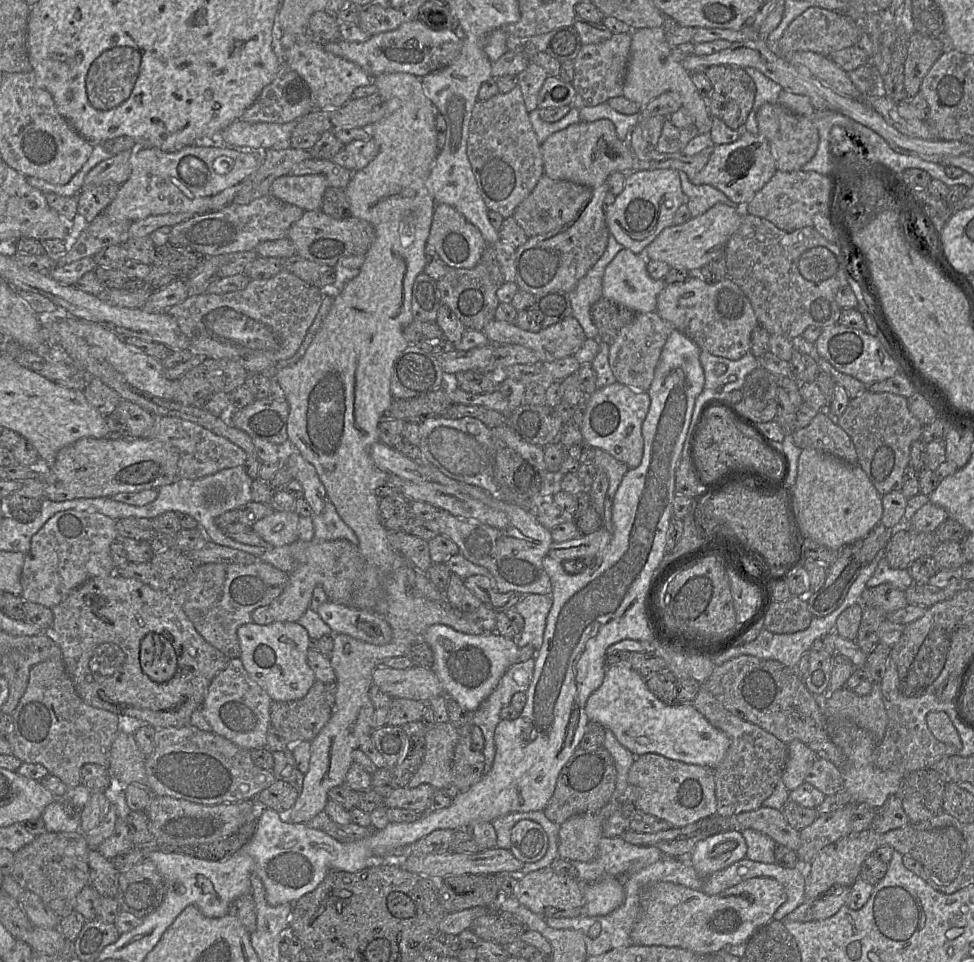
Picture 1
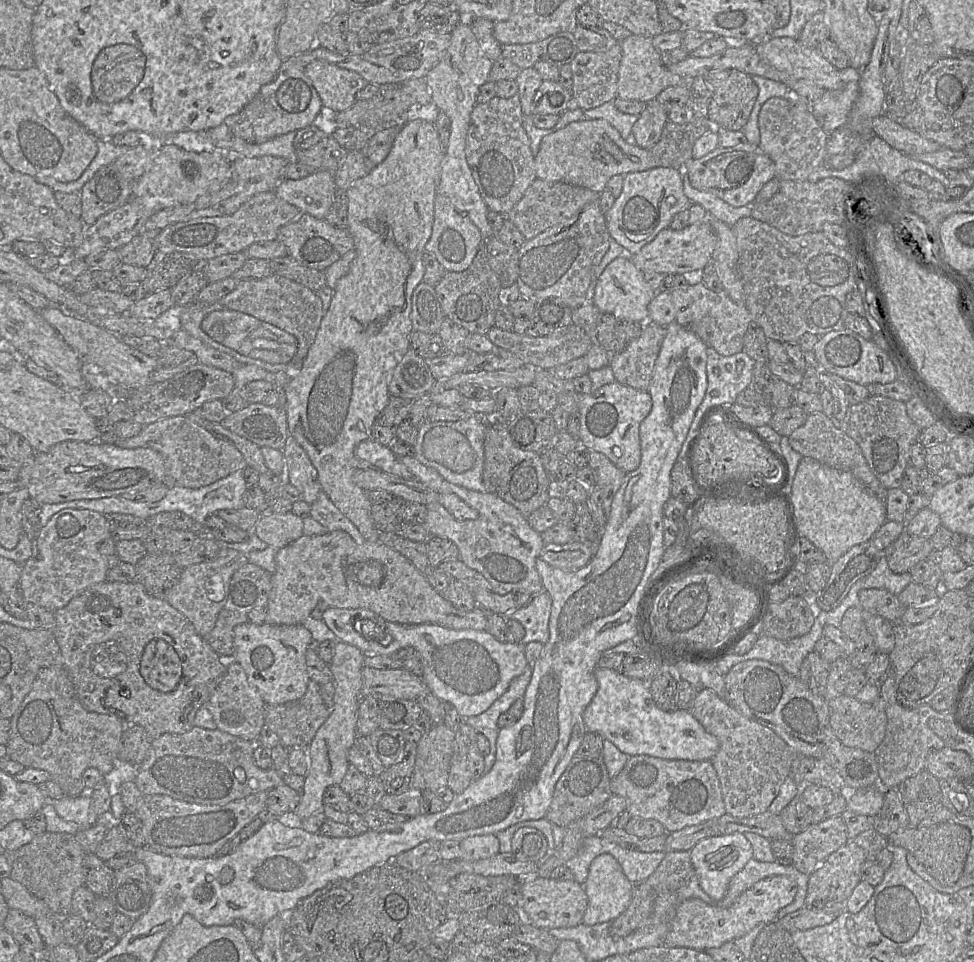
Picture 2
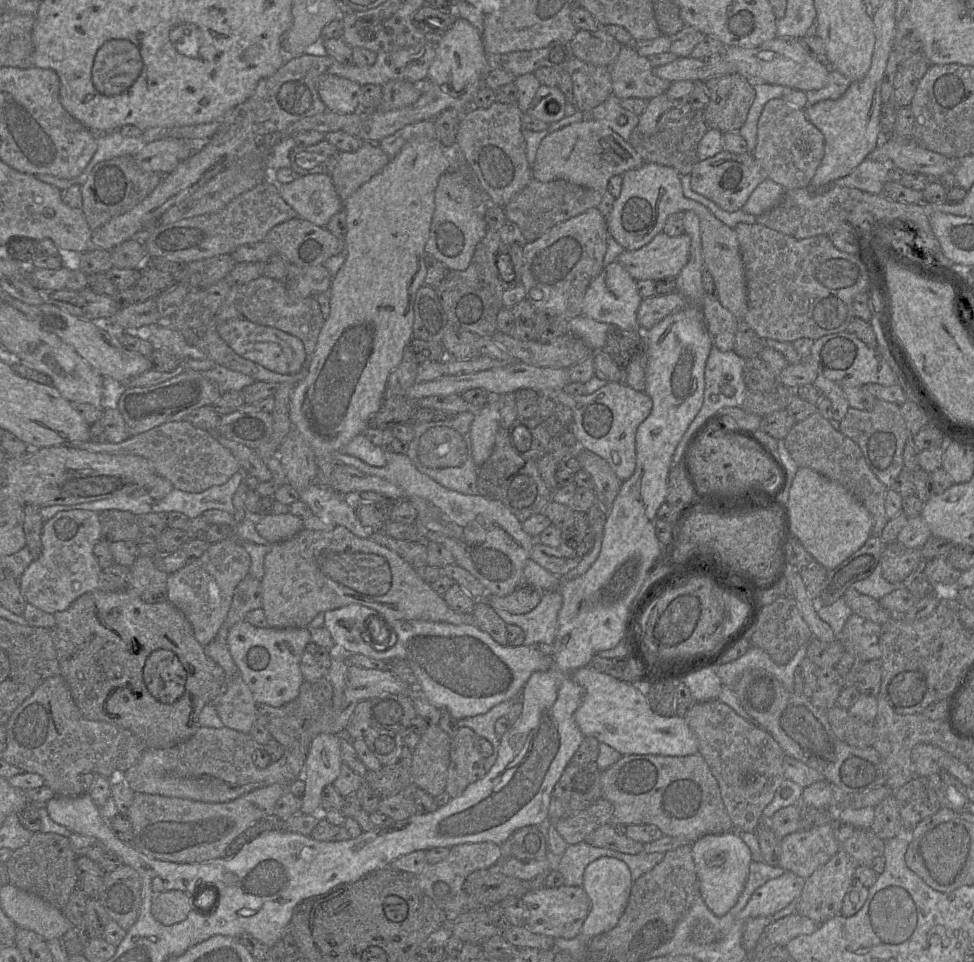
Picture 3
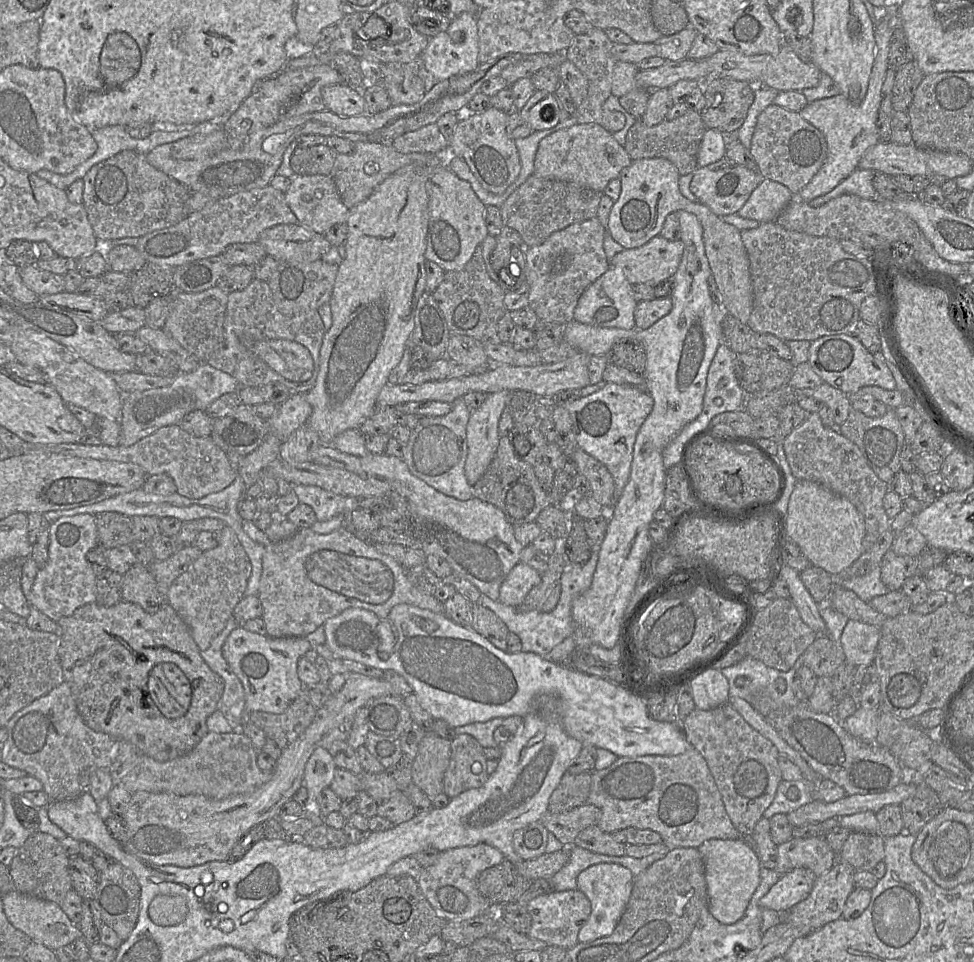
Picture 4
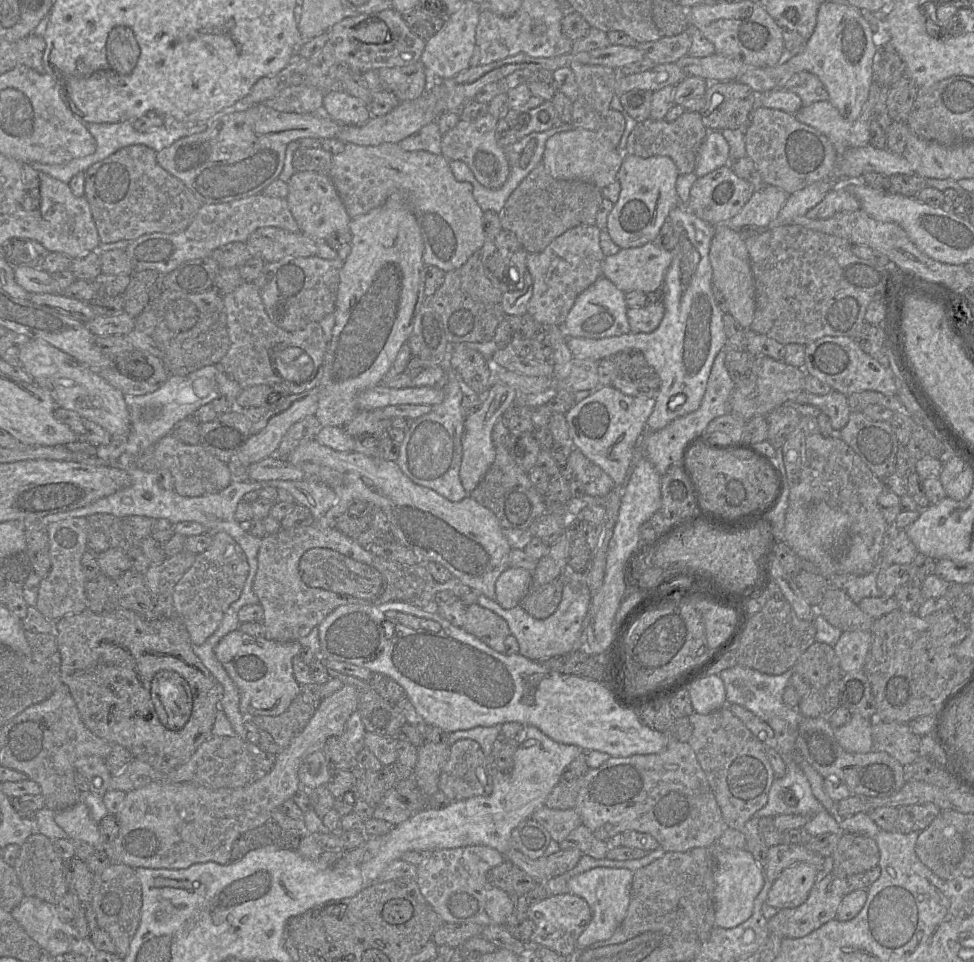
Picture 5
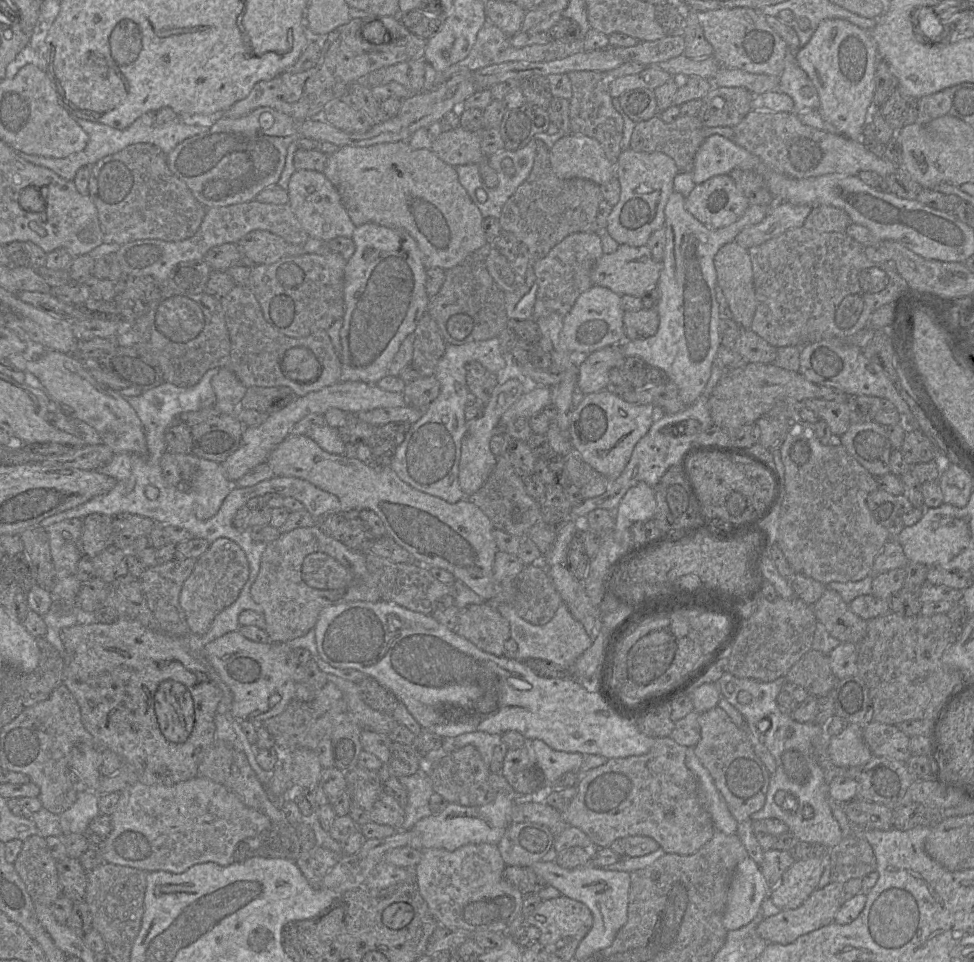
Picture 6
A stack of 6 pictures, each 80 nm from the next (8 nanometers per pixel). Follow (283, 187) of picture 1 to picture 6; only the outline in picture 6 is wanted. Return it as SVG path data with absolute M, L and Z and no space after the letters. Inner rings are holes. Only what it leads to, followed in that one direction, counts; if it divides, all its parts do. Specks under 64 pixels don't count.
M296 170L290 177L287 192L288 204L309 238L325 242L336 237L352 238L356 226L345 209L338 191L322 172Z

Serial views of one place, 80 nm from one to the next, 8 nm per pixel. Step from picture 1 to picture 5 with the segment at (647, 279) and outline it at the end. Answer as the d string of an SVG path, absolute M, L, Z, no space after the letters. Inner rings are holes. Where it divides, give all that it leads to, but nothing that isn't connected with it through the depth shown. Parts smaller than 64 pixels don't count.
M601 277L577 297L562 328L567 337L601 339L620 336L630 332L627 309L625 292L606 277Z

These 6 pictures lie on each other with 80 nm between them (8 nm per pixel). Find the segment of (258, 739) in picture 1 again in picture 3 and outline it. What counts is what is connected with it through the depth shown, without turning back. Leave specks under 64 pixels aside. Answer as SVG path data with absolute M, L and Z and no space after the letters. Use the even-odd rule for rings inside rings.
M240 675L227 680L224 693L213 704L224 727L248 734L256 723L256 703Z

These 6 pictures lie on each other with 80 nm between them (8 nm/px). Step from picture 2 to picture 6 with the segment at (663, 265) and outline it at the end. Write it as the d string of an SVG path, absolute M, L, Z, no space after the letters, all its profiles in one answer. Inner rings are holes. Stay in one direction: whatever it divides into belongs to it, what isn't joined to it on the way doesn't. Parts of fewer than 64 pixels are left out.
M620 245L615 252L600 257L592 270L591 280L593 286L606 287L620 296L631 295L642 298L647 291L657 287L660 272L661 262L653 259L647 245L641 247Z

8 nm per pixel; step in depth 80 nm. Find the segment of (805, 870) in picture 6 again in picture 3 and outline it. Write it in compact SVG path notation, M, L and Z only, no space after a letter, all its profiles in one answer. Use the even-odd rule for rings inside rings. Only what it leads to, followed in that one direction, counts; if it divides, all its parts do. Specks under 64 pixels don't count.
M790 871L767 881L753 892L740 911L740 918L748 920L759 916L772 917L792 901L799 899L804 884L805 879Z

